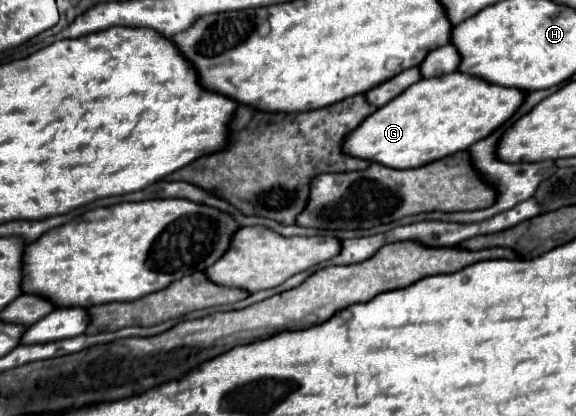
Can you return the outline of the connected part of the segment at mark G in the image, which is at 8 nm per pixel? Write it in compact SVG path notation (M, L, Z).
M461 71L421 79L421 83L415 83L403 95L369 115L347 135L343 149L353 157L381 161L393 169L421 167L433 159L453 155L453 151L465 151L491 135L491 131L499 129L517 113L525 97L515 87L493 87L493 83L481 83L473 75L461 75Z

